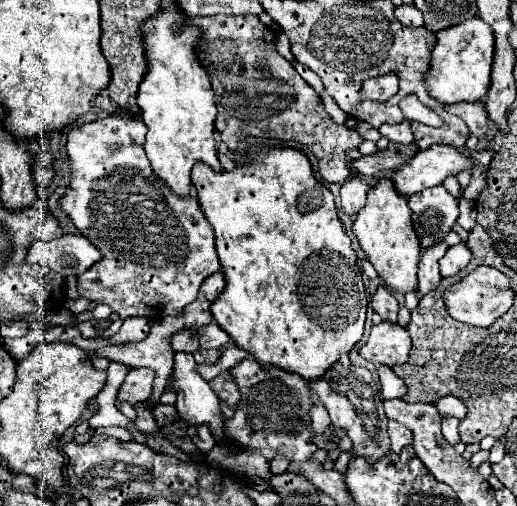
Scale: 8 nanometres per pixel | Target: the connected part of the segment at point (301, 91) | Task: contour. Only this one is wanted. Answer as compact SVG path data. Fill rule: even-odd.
M199 16L189 18L187 24L195 24L203 30L199 42L199 60L211 76L213 88L219 92L215 128L221 140L233 150L233 146L245 136L263 136L293 140L319 158L319 172L325 182L347 182L351 172L349 150L359 148L363 138L357 130L345 124L333 122L323 110L317 92L295 72L295 68L279 56L275 48L275 32L261 24L257 16ZM265 60L269 68L257 70L255 62ZM229 74L229 78L225 78Z

